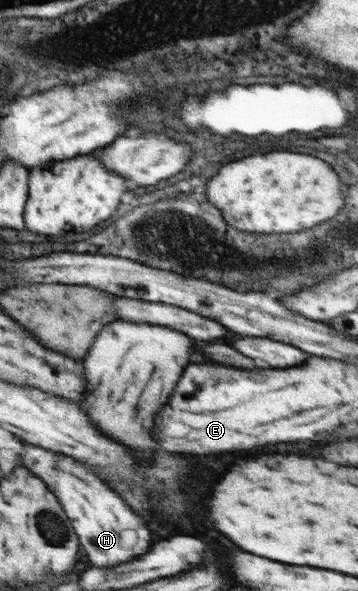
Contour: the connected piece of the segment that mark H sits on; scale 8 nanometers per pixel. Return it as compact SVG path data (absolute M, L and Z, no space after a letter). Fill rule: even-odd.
M27 442L25 455L21 455L21 460L23 467L39 476L53 494L56 494L68 517L73 518L74 529L77 534L81 534L81 542L91 558L91 566L111 569L111 566L129 562L151 548L151 530L145 526L143 518L133 512L133 508L119 493L111 490L97 474L85 468L80 461Z

